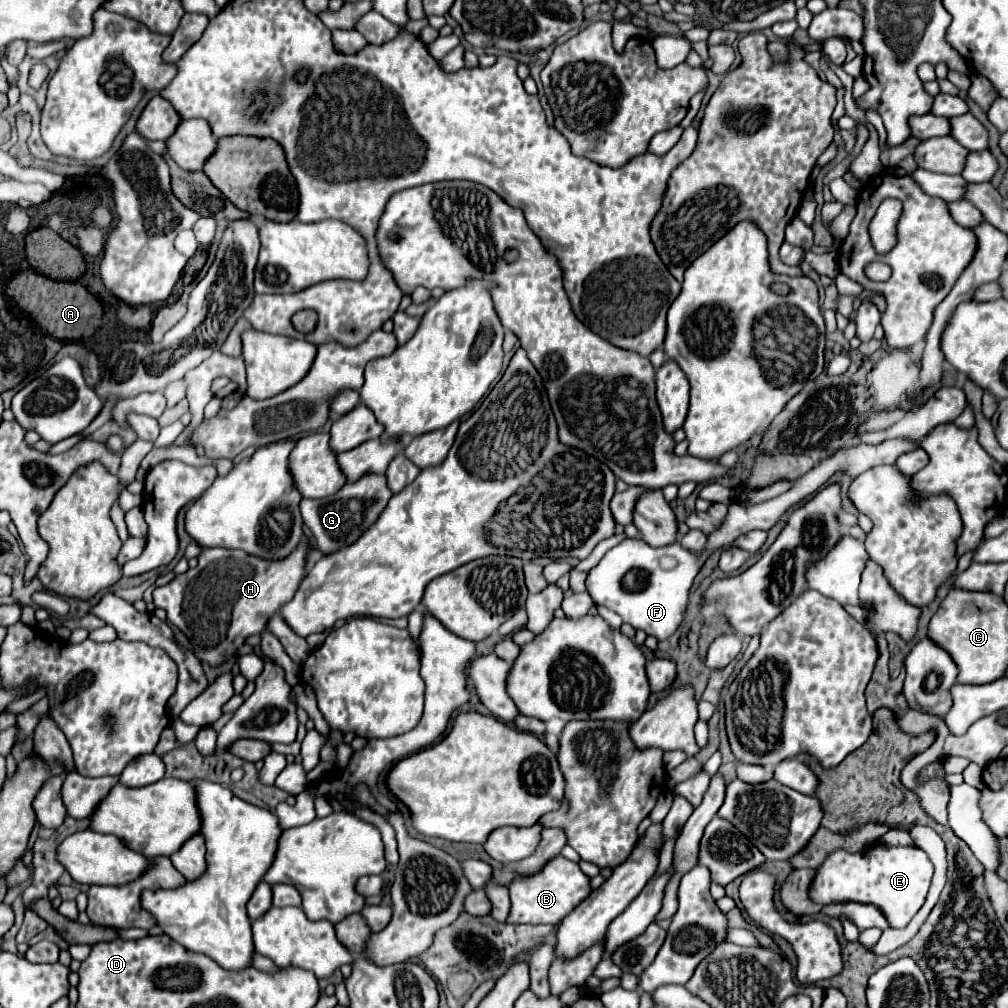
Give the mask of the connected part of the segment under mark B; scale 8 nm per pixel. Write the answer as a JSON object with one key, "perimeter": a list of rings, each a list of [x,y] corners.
{"perimeter":[[[557,856],[539,872],[539,876],[533,876],[533,880],[515,880],[509,888],[511,894],[511,916],[507,922],[511,924],[551,924],[557,926],[567,914],[571,914],[589,894],[591,894],[591,878],[581,872],[579,864]]]}

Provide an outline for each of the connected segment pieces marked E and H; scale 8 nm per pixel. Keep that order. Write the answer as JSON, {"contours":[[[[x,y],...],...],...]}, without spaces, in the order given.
{"contours":[[[[879,844],[867,846],[857,854],[845,850],[835,850],[825,864],[817,870],[809,894],[819,904],[831,902],[863,902],[883,908],[889,924],[893,928],[903,928],[911,922],[917,910],[923,906],[929,884],[933,876],[933,864],[927,854],[919,848],[883,848]]],[[[307,540],[287,560],[267,562],[239,550],[207,548],[199,554],[199,564],[185,574],[177,574],[169,584],[153,590],[155,608],[167,612],[167,620],[191,642],[195,656],[209,666],[219,666],[237,658],[239,648],[253,634],[261,634],[273,614],[287,604],[305,578]]]]}

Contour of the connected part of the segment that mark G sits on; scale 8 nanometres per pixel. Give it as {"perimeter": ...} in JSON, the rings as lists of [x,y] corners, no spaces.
{"perimeter":[[[363,476],[353,484],[345,484],[337,494],[327,496],[327,498],[303,498],[299,502],[301,508],[301,516],[303,522],[311,528],[313,536],[315,536],[315,544],[319,548],[319,552],[323,556],[333,554],[337,550],[347,548],[349,544],[353,544],[371,524],[375,524],[375,520],[379,518],[379,514],[383,512],[383,508],[387,506],[391,498],[391,490],[387,488],[385,476]]]}

